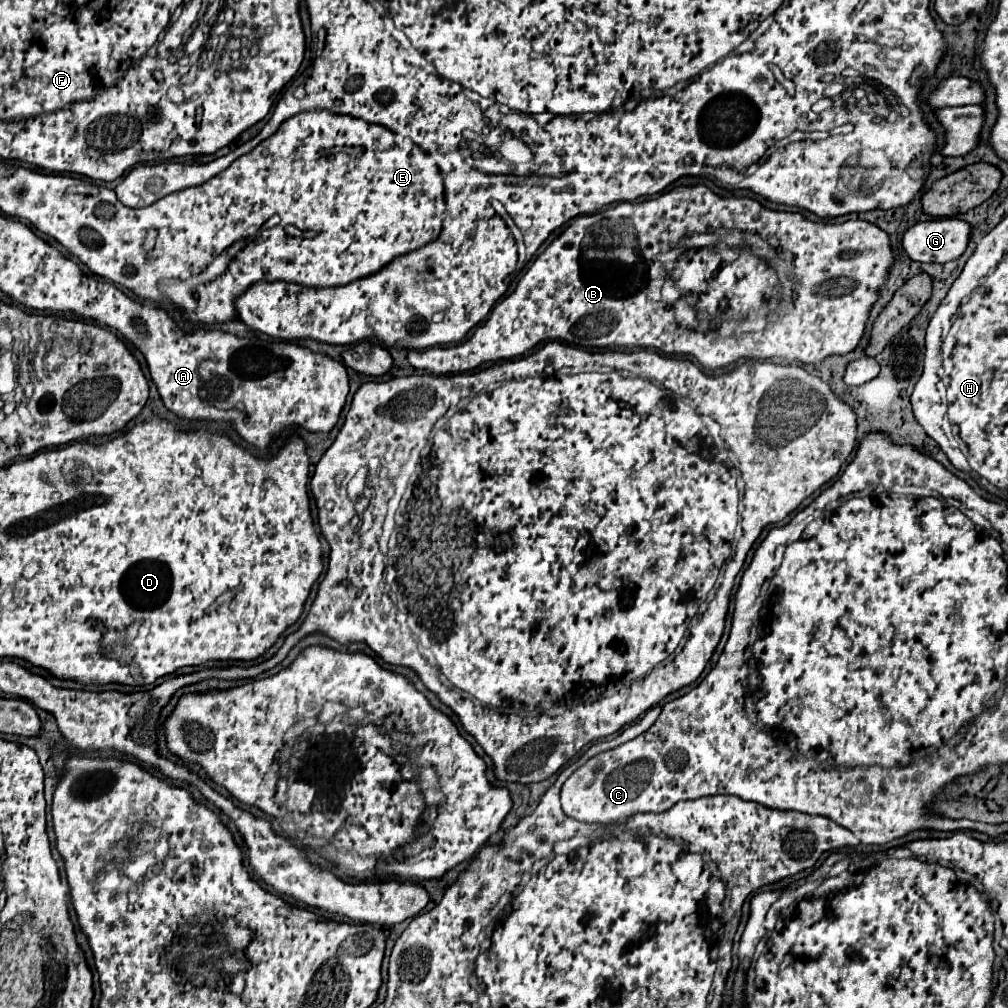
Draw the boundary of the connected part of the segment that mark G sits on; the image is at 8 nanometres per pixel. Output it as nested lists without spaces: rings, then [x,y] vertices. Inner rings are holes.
[[[958,217],[924,221],[904,233],[902,245],[914,261],[948,263],[966,251],[970,231],[970,225]]]

